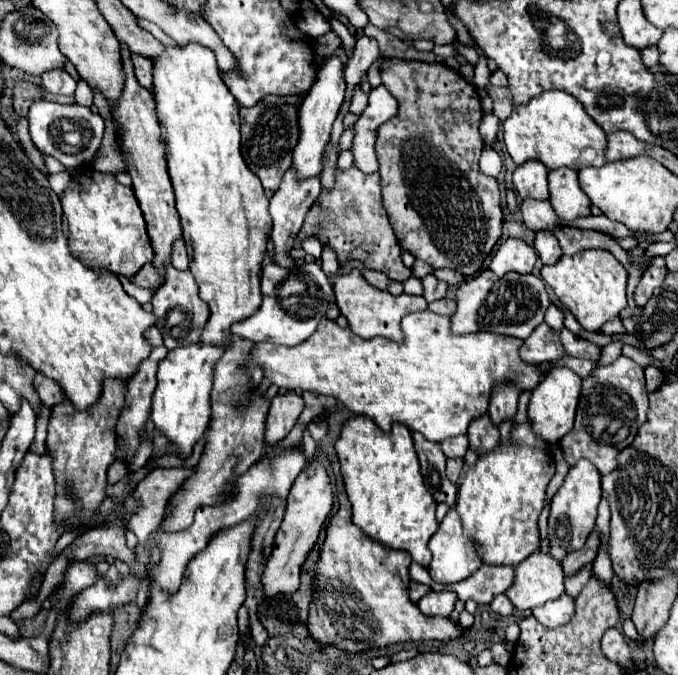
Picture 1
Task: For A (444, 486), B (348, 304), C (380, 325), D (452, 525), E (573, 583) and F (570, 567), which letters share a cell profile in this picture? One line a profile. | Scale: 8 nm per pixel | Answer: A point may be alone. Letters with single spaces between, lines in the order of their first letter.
A
B C
D
E
F

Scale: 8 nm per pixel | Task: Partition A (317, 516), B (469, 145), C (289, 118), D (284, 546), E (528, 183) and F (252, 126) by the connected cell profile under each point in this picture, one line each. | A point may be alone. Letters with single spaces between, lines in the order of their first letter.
A D
B
C F
E

